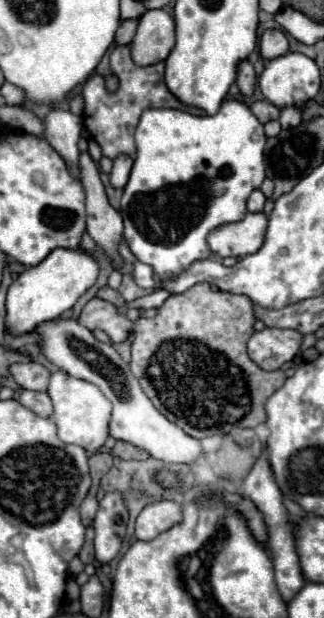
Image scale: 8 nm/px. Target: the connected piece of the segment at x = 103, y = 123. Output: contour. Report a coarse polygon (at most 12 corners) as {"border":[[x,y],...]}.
{"border":[[129,45],[115,47],[111,69],[83,85],[83,123],[105,157],[135,157],[145,109],[205,115],[175,99],[163,63],[137,67]]}

